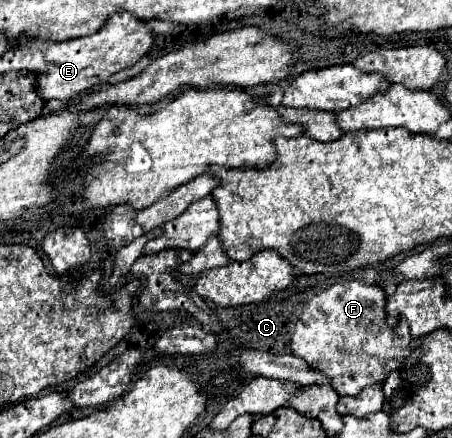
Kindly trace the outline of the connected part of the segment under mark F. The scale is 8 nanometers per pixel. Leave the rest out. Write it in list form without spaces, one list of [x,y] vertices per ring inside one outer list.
[[[352,281],[344,285],[332,285],[320,291],[302,311],[296,321],[296,329],[292,335],[292,353],[296,357],[306,359],[306,363],[328,375],[332,379],[332,387],[338,395],[358,395],[364,387],[372,383],[382,383],[390,371],[402,365],[406,357],[406,347],[412,341],[410,327],[404,317],[398,319],[396,327],[386,323],[386,291],[380,285],[368,285],[362,281]]]

